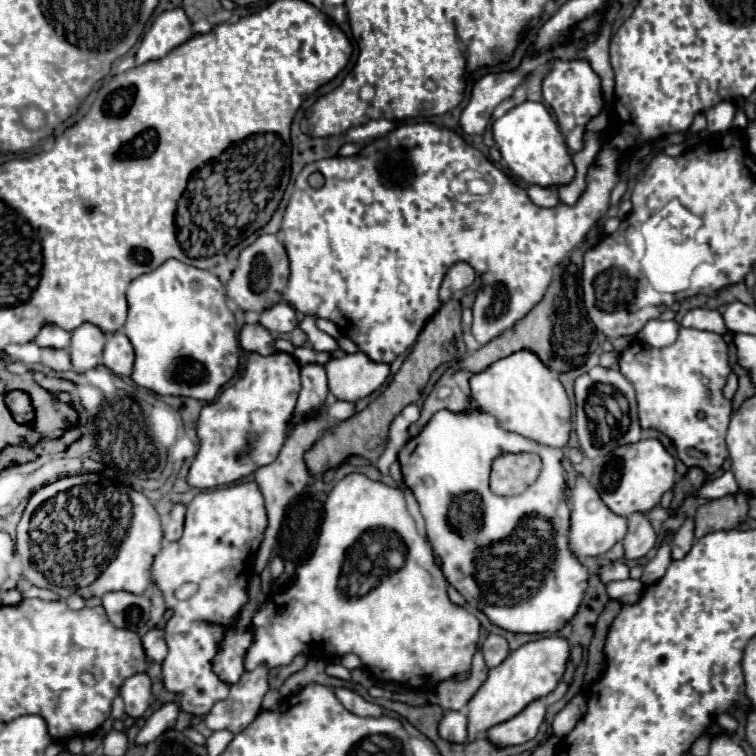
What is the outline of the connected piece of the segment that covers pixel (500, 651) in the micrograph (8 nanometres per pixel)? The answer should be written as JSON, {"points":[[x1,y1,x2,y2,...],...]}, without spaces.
{"points":[[489,634,487,640,483,642,481,646,481,652,485,656,485,662,489,668,495,668,499,666,507,654,509,654,509,646,507,646,507,640,503,636,497,636,497,634]]}

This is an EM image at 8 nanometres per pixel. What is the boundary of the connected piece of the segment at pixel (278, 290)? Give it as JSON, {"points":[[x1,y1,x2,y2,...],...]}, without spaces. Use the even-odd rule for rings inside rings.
{"points":[[261,236,251,246,247,246,239,256,239,266,235,268,231,280,227,282,227,296,243,310,263,312,283,300,283,290,289,282,289,260,283,244,277,236]]}

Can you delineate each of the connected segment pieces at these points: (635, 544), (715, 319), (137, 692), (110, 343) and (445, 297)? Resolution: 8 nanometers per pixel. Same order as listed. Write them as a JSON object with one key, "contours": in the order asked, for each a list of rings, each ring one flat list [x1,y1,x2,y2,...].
{"contours":[[[631,514,627,518,629,522,629,530,627,536,623,538,623,548,625,548,625,558,627,560,637,560,643,558,655,544,657,544,657,536,655,530,651,528,649,520,645,514]],[[709,308,689,310,683,316,681,326,695,328,695,330,709,330,709,332,717,332,717,334,723,334,727,330,725,322,723,322,723,316,717,310,709,310]],[[135,674,131,678,127,678,121,688,119,694,125,702,125,712,131,718,141,718,143,712,149,706,149,698,151,698,151,680,147,674]],[[123,332,111,334,103,350,103,364,117,376,131,376,133,362,135,362,135,352,127,336]],[[457,262,455,266,451,266,451,270,447,272,447,276,445,276,443,284,441,284,441,290,439,290,441,300,449,302,455,292,469,288,475,278,477,278,477,272,469,264]]]}

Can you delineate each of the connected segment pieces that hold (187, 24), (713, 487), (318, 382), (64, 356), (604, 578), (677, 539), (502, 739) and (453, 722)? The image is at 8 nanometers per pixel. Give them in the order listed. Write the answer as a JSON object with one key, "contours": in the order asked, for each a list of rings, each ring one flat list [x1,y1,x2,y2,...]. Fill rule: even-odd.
{"contours":[[[181,8,167,10,159,14,145,34,135,60,137,64,145,64,151,60,165,58,173,48,185,44,191,38,191,20]],[[725,472,721,478,713,480,713,482,707,482,699,492,697,496,705,496,705,498,723,498,723,496,735,496,739,494,741,488,733,476,733,472]],[[305,364,301,366,301,392,297,398,295,408,295,420,293,424,307,412,315,412,315,408,321,408,327,400,329,388,327,388,327,374,321,364]],[[43,348,41,350,41,364,51,368,51,370,59,370,59,372,67,372,71,370,71,358,67,350,55,350,55,348]],[[611,562,607,566,601,566,597,570,597,578,603,582,603,584,609,584,609,582,615,582,615,580,627,580,629,578,629,566,625,562]],[[685,520,685,524,677,530,673,536,673,550,671,550,671,560,681,560,687,556,687,552,693,546,694,520]],[[535,700,523,712,513,716,511,720,489,728,487,730,487,740,491,744,495,744,497,748,523,744,523,742,535,738,543,720,545,720,545,702]],[[445,712,439,722,439,736,449,742,467,742,467,716,465,712]]]}

